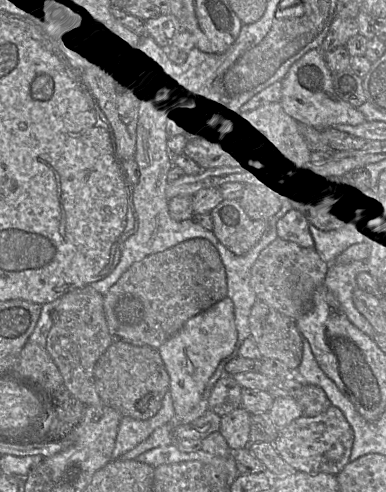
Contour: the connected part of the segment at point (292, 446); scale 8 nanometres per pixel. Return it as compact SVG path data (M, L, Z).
M331 405L325 412L317 416L310 417L302 415L293 420L286 427L278 431L273 445L284 461L297 471L309 474L324 472L338 475L350 462L353 443L354 431L351 425L347 421L344 413L336 406Z

